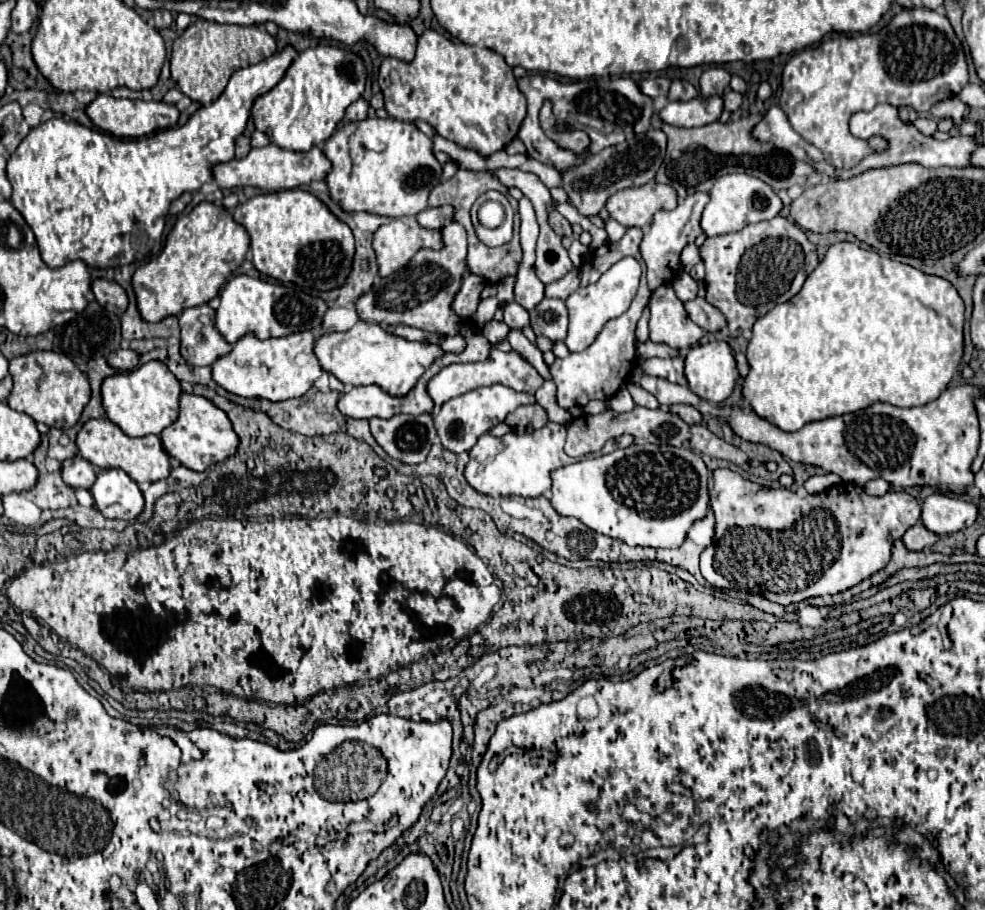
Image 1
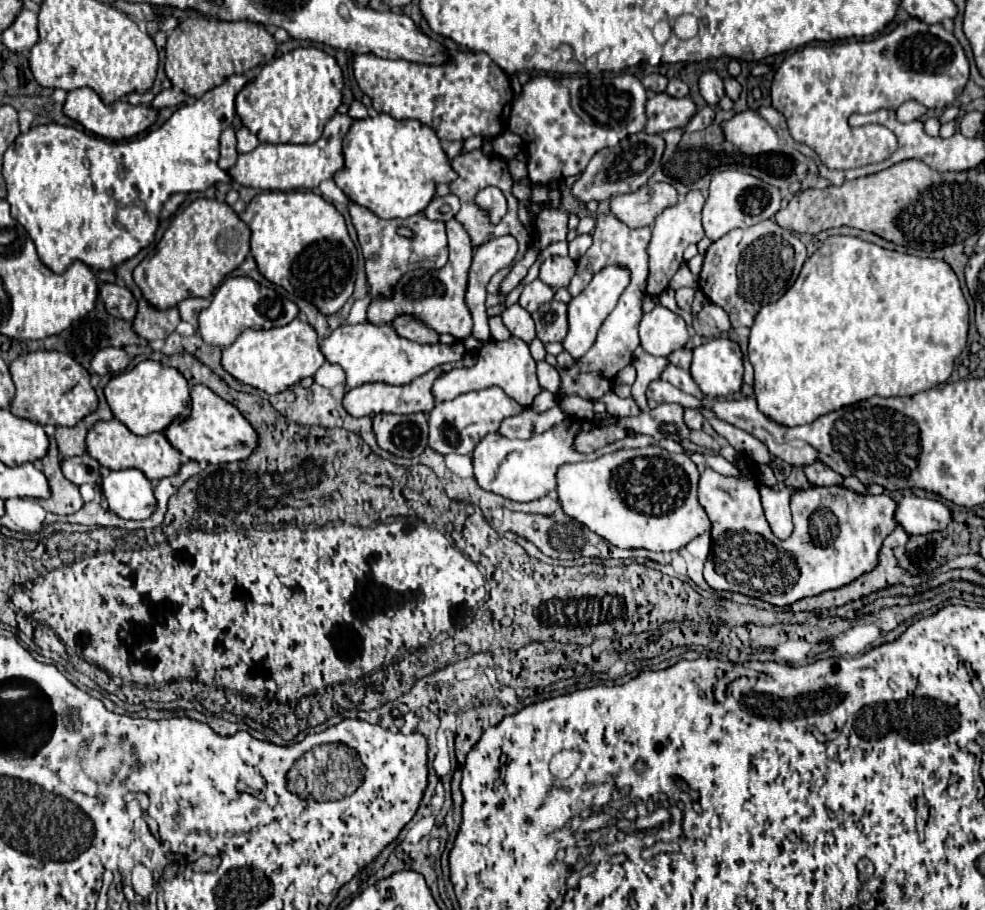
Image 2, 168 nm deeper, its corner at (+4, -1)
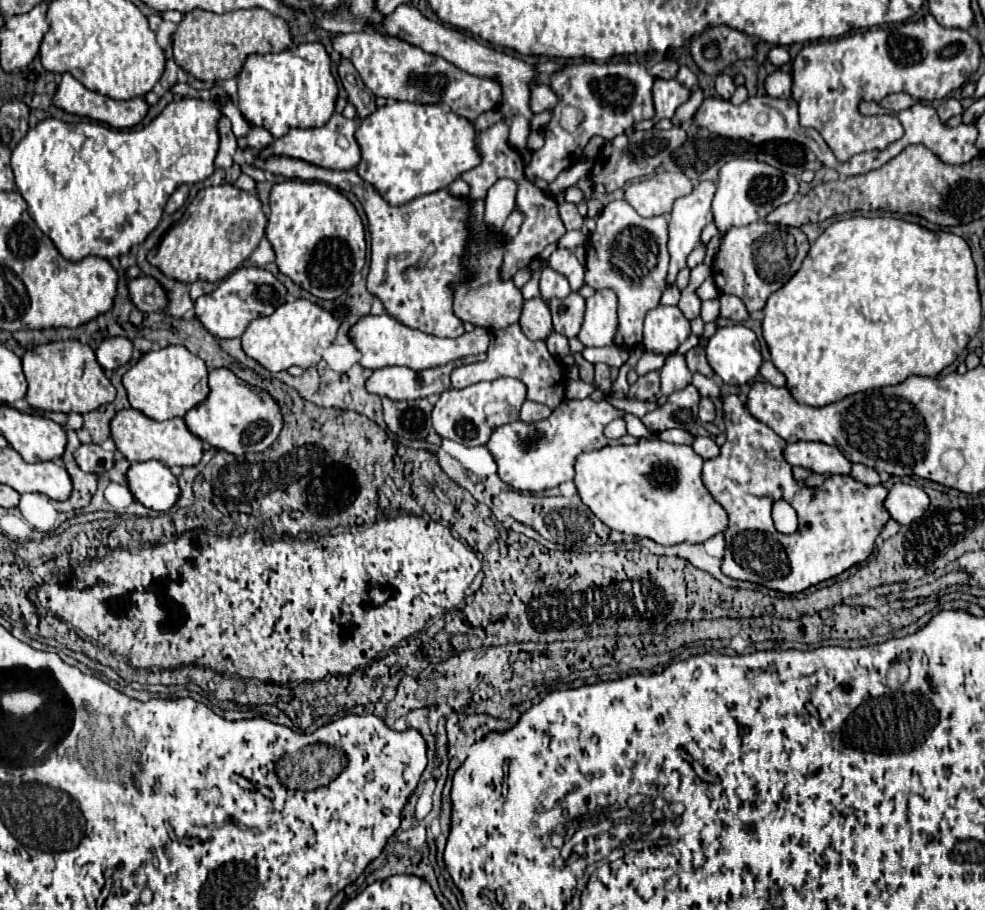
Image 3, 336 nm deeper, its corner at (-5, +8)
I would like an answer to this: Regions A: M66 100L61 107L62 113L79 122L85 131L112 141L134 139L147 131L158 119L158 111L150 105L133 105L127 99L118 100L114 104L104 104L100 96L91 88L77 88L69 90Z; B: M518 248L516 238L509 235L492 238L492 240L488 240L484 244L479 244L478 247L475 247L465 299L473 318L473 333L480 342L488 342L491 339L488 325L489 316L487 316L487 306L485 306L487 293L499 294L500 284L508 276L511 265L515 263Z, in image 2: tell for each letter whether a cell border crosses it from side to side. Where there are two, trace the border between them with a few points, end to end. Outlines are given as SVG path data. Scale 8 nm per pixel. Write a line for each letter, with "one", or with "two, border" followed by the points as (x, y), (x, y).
A: one
B: two, border (509, 267), (501, 268), (487, 282), (485, 287), (487, 292)

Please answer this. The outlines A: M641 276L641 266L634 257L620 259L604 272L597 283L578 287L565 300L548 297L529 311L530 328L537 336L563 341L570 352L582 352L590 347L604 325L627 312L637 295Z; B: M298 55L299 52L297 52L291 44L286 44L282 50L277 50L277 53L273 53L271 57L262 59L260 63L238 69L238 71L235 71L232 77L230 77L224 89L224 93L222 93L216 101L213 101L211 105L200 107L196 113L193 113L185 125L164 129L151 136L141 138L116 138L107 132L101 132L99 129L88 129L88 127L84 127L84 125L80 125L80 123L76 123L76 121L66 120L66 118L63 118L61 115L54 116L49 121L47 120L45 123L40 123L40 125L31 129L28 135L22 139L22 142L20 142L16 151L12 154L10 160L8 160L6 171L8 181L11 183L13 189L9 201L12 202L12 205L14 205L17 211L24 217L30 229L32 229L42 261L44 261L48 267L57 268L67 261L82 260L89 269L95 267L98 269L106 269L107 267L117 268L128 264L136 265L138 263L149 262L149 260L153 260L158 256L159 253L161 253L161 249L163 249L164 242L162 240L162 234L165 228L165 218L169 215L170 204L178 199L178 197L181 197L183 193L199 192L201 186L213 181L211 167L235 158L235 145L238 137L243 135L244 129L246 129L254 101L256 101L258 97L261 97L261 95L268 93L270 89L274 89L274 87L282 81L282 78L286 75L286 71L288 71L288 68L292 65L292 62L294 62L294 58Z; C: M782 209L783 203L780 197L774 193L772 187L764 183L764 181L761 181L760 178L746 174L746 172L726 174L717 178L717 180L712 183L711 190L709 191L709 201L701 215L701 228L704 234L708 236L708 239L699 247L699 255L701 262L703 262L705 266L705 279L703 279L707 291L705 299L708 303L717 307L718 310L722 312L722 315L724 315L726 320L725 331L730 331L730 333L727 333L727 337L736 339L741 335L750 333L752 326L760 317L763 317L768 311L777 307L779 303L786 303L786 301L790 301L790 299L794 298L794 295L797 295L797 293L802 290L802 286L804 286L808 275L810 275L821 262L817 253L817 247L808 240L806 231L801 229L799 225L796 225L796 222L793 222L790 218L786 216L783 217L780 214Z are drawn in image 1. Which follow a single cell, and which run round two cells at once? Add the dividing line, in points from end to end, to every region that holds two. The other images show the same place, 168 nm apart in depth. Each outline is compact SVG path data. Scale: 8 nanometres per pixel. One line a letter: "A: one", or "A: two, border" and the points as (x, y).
A: two, border (565, 300), (568, 326), (563, 341)
B: one
C: two, border (779, 214), (772, 218), (746, 224), (735, 232), (708, 237)

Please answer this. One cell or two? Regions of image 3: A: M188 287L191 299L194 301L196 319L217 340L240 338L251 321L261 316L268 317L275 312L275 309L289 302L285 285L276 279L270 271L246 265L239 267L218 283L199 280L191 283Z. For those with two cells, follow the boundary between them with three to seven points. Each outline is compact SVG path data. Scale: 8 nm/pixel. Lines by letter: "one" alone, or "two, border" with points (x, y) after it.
A: two, border (217, 283), (213, 290), (199, 296), (194, 302)

